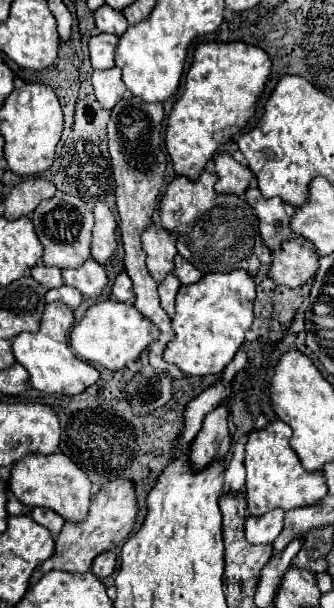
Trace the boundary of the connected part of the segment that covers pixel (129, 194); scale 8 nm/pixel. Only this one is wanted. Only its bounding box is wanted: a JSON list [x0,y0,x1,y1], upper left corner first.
[108,96,184,378]

